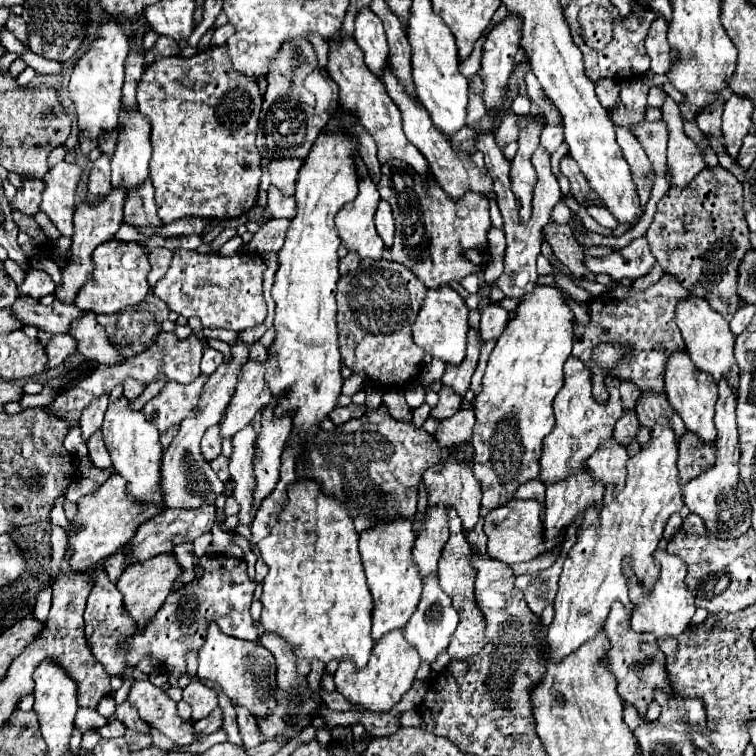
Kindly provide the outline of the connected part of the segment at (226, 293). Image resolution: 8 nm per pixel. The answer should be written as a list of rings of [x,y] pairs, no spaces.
[[[178,249],[172,257],[172,265],[166,273],[166,277],[162,277],[162,281],[158,281],[158,285],[154,285],[152,293],[162,299],[172,311],[176,311],[182,317],[198,317],[202,321],[202,325],[206,329],[232,329],[236,333],[246,331],[254,325],[260,325],[266,317],[266,299],[264,299],[264,291],[262,291],[262,277],[266,271],[266,263],[260,255],[256,253],[238,253],[234,257],[220,257],[216,253],[210,255],[200,255],[196,251],[188,251],[188,249]]]

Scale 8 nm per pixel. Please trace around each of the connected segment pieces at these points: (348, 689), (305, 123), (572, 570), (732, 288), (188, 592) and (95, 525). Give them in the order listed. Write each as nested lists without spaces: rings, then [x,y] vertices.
[[[390,631],[378,645],[372,649],[372,657],[364,669],[356,669],[350,661],[340,661],[338,671],[334,673],[336,691],[342,693],[352,705],[358,705],[360,709],[368,711],[390,711],[402,695],[412,687],[412,681],[416,677],[416,671],[420,667],[420,657],[416,649],[406,643],[402,631]]]
[[[306,39],[288,41],[270,63],[268,91],[264,95],[258,137],[256,137],[258,151],[262,153],[262,157],[268,157],[268,159],[274,159],[274,157],[302,157],[304,159],[334,109],[338,109],[338,85],[328,75],[322,75],[322,71],[318,67],[316,51],[310,45],[310,41],[306,41]]]
[[[660,419],[652,429],[650,441],[640,449],[634,459],[628,461],[628,477],[624,491],[614,496],[613,487],[610,485],[605,489],[602,511],[596,512],[594,507],[586,510],[584,523],[576,535],[576,543],[568,551],[568,557],[564,561],[558,593],[554,599],[554,621],[550,623],[546,633],[552,663],[562,661],[580,645],[594,639],[604,627],[606,617],[610,615],[610,609],[616,601],[620,601],[624,609],[628,609],[628,613],[632,615],[634,603],[628,597],[626,575],[622,573],[622,563],[626,557],[632,561],[632,573],[644,587],[644,593],[652,591],[654,581],[660,573],[652,553],[656,551],[658,541],[662,539],[666,521],[684,505],[682,487],[678,485],[676,459],[676,435],[668,421]]]
[[[706,167],[694,181],[680,189],[672,187],[660,201],[646,235],[658,265],[676,277],[688,293],[702,297],[726,321],[740,307],[736,293],[738,265],[750,251],[748,225],[742,211],[742,183],[724,167]]]
[[[202,555],[198,557],[202,575],[194,577],[190,583],[172,589],[166,597],[162,609],[144,629],[126,641],[126,665],[136,667],[144,657],[150,657],[156,667],[164,671],[186,673],[186,655],[190,651],[200,651],[206,641],[206,629],[210,621],[216,621],[220,629],[236,639],[256,641],[258,631],[250,617],[250,603],[256,589],[256,581],[248,575],[248,563],[238,557],[228,555]]]
[[[112,473],[110,479],[96,491],[78,501],[78,513],[70,521],[70,533],[68,533],[68,547],[72,551],[70,565],[74,571],[86,569],[92,563],[102,561],[104,557],[112,555],[114,551],[122,549],[130,537],[138,531],[138,525],[148,521],[150,517],[158,515],[156,507],[144,507],[134,503],[126,495],[126,479],[122,479],[118,473]]]

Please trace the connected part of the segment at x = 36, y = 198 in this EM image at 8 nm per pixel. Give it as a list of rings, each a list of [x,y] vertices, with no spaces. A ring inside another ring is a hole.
[[[24,179],[22,181],[22,189],[16,193],[14,199],[14,207],[26,215],[34,215],[38,213],[38,205],[42,201],[42,191],[44,191],[44,183],[36,181],[36,179]]]

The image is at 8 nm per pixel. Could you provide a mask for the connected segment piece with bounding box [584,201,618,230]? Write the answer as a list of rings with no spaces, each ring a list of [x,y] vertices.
[[[590,201],[587,202],[584,207],[586,208],[590,216],[600,225],[612,230],[618,226],[618,221],[606,208],[598,207]]]

